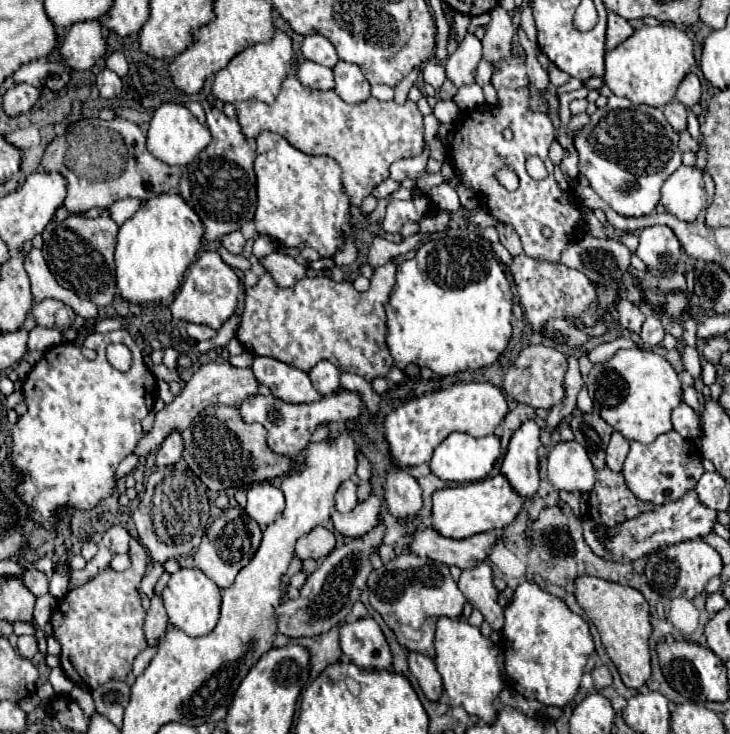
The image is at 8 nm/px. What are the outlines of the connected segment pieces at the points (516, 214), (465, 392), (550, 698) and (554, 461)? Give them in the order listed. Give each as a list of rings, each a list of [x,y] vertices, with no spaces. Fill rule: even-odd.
[[[510,55],[508,59],[502,59],[494,67],[492,85],[498,91],[500,107],[480,107],[470,113],[472,121],[462,121],[456,129],[450,157],[456,163],[456,167],[464,173],[462,183],[468,185],[472,191],[482,195],[482,203],[486,211],[494,217],[498,217],[502,223],[510,223],[524,245],[524,253],[532,255],[534,259],[548,259],[558,261],[562,249],[572,239],[574,229],[580,225],[580,211],[574,205],[574,199],[570,197],[570,191],[562,191],[554,181],[554,165],[548,159],[548,147],[554,141],[554,127],[544,113],[532,113],[528,107],[528,75],[526,65],[520,55]],[[510,129],[514,133],[512,139],[504,139],[502,131]],[[536,155],[544,161],[548,177],[542,181],[530,179],[526,173],[526,157]],[[502,167],[510,167],[518,179],[520,187],[516,191],[506,191],[498,179],[496,171]],[[548,227],[552,231],[552,237],[546,239],[542,235],[542,229]]]
[[[456,383],[452,387],[410,399],[390,411],[384,419],[384,439],[390,447],[390,455],[400,467],[416,467],[428,463],[432,451],[450,433],[460,431],[472,437],[492,435],[506,413],[508,405],[498,387],[490,383]]]
[[[524,581],[516,587],[514,599],[506,607],[506,625],[502,633],[506,639],[504,655],[510,687],[526,699],[566,707],[578,693],[588,655],[594,651],[588,623],[580,615],[574,615],[558,597],[532,581]]]
[[[558,443],[548,455],[548,479],[558,491],[592,491],[594,467],[580,443]]]

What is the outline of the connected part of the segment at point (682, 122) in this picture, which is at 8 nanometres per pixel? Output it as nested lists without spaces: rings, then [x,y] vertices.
[[[672,101],[664,107],[664,115],[666,115],[666,121],[672,125],[674,131],[684,131],[686,129],[686,107],[680,103],[680,101]]]

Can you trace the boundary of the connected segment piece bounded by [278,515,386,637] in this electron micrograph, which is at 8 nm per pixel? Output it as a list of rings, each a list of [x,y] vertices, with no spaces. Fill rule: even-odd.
[[[378,515],[378,525],[370,533],[350,539],[344,545],[330,551],[320,561],[318,569],[314,573],[310,573],[306,585],[300,589],[300,597],[296,601],[284,601],[280,605],[278,631],[288,637],[316,637],[320,633],[330,631],[334,625],[344,623],[352,611],[354,601],[358,601],[362,587],[366,587],[366,579],[372,571],[370,555],[378,551],[384,535],[386,535],[386,525],[384,525],[382,517]]]

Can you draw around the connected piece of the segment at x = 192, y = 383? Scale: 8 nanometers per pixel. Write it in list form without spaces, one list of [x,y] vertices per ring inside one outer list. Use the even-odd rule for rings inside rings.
[[[228,361],[224,363],[208,363],[208,365],[202,365],[194,375],[192,379],[184,385],[182,393],[176,395],[176,399],[166,405],[162,411],[156,413],[156,419],[154,419],[154,425],[148,433],[142,435],[142,439],[138,441],[136,449],[134,449],[134,455],[138,457],[146,457],[150,455],[152,451],[156,451],[160,447],[160,443],[166,439],[166,435],[172,431],[172,429],[180,429],[184,431],[188,427],[188,423],[202,411],[206,409],[208,405],[214,405],[214,403],[222,403],[222,405],[240,405],[244,403],[248,397],[256,395],[258,391],[258,383],[256,383],[256,377],[252,375],[252,369],[236,369],[232,367]]]

